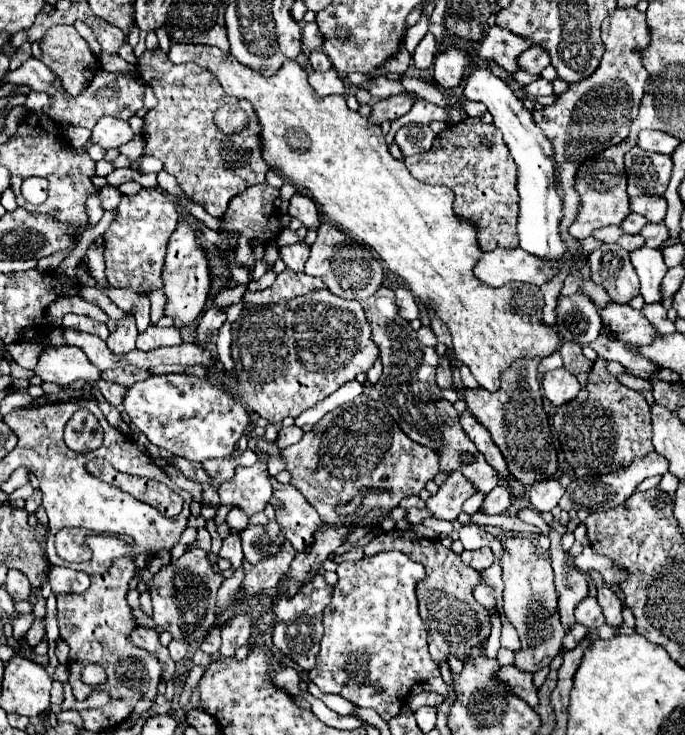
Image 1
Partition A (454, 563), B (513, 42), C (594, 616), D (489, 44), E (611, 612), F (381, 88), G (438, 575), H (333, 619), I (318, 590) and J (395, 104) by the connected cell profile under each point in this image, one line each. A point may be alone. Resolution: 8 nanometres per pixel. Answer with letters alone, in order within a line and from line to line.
A G
B D
C
E
F
H
I
J

